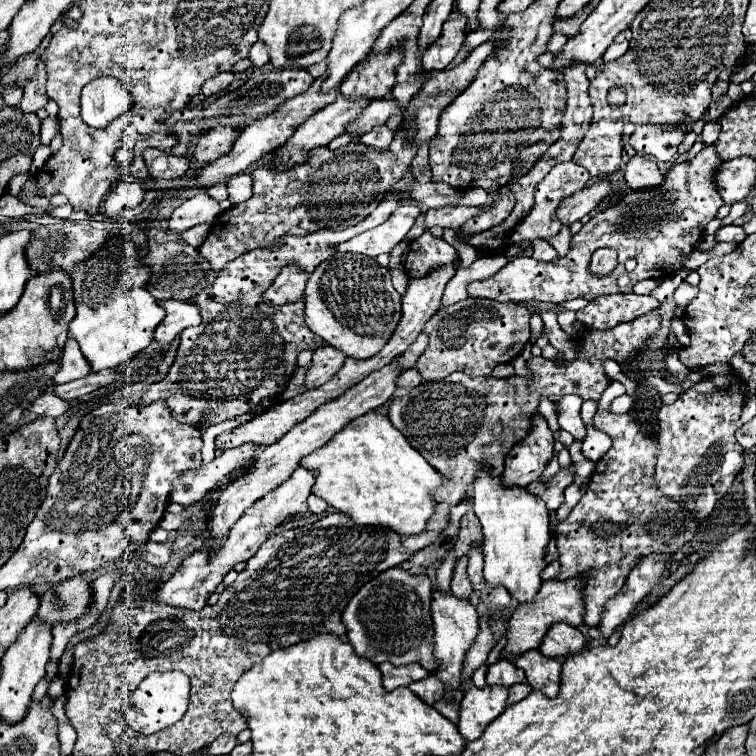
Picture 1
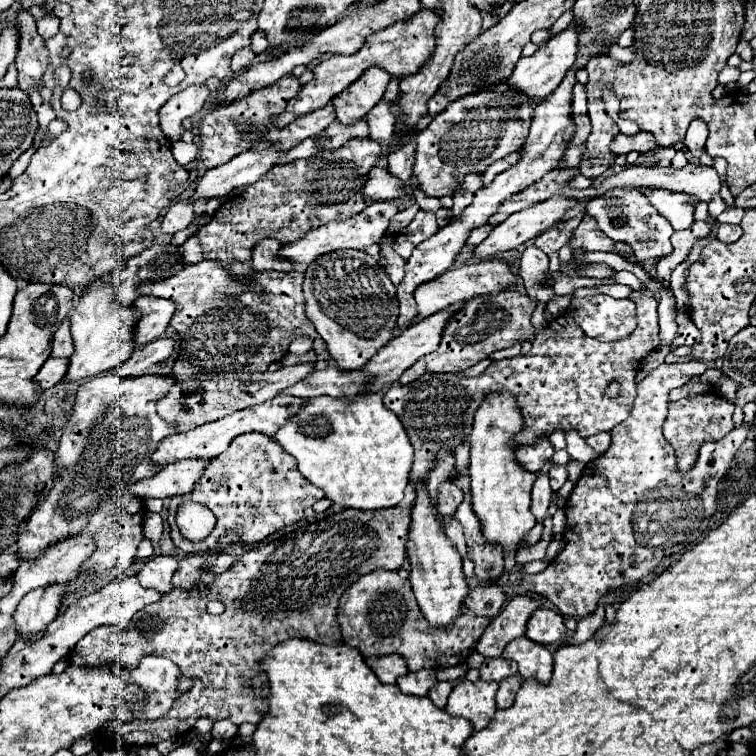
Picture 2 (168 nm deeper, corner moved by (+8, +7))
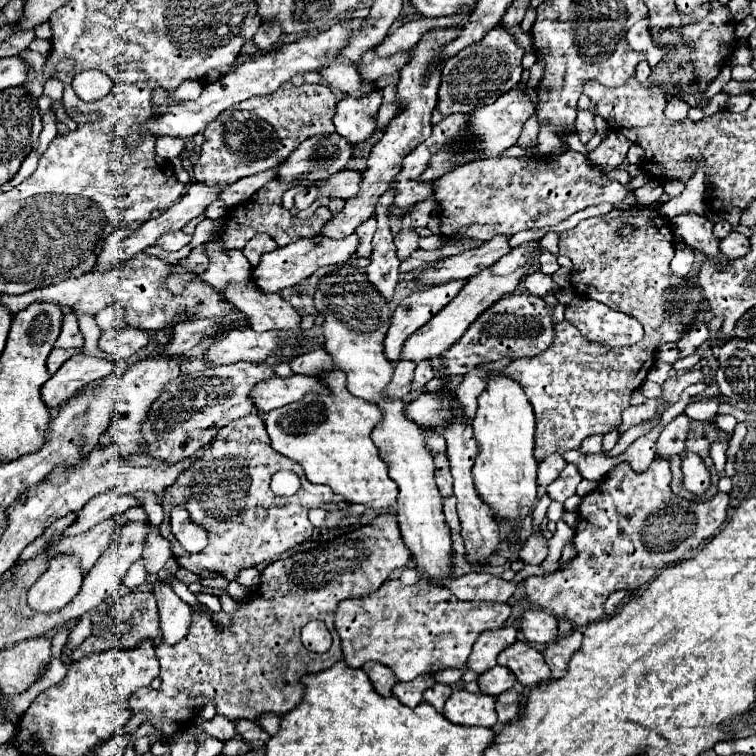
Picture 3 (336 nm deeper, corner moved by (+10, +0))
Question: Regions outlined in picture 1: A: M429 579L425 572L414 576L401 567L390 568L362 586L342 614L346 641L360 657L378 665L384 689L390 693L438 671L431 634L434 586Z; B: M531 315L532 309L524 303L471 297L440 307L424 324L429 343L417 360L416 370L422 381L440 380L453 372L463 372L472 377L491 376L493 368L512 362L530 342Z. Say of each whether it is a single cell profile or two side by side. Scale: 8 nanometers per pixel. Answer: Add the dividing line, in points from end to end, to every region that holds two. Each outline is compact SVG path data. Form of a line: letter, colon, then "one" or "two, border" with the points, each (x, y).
A: two, border (377, 664), (385, 661), (395, 665), (415, 662), (419, 663), (429, 673)
B: one

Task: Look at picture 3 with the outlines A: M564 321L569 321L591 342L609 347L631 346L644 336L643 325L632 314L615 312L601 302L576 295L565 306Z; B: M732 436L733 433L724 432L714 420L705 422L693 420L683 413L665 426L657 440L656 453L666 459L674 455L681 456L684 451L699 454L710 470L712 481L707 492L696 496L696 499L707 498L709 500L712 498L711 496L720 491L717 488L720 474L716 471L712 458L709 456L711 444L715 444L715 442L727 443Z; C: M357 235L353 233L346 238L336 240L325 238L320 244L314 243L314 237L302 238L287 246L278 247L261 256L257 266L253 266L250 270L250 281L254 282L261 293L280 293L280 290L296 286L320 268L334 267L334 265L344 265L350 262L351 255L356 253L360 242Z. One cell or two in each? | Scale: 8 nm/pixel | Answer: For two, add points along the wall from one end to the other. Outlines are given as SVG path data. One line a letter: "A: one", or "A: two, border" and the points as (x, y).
A: one
B: two, border (692, 419), (689, 422), (688, 433), (684, 441), (683, 447), (686, 450)
C: one

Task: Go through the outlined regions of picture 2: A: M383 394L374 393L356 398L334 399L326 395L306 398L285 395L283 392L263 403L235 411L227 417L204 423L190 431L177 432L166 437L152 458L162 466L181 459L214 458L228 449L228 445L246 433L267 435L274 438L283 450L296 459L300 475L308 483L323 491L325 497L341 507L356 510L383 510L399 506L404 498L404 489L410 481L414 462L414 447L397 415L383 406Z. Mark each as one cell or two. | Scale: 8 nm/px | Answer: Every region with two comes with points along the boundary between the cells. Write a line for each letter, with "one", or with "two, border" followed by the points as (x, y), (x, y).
A: two, border (308, 400), (300, 410), (293, 414), (274, 433), (274, 437)

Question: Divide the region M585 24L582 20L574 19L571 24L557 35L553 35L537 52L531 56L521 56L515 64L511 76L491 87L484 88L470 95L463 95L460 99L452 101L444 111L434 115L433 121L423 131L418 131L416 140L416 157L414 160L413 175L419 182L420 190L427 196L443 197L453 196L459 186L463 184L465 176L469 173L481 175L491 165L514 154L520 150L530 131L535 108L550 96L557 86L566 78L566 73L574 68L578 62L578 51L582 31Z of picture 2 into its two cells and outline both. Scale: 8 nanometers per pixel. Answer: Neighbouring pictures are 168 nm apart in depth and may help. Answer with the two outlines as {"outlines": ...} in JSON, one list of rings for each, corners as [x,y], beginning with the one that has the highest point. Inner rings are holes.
{"outlines":[[[[572,20],[565,30],[553,35],[545,45],[538,47],[534,55],[521,56],[515,64],[511,76],[506,79],[507,83],[530,96],[538,96],[541,99],[550,96],[563,82],[563,78],[566,78],[566,73],[572,70],[578,62],[580,38],[583,30],[585,30],[585,24],[582,20]]],[[[506,80],[452,101],[444,111],[434,115],[433,121],[426,129],[418,131],[413,175],[419,182],[420,190],[427,196],[435,198],[445,195],[453,196],[454,191],[463,184],[467,174],[479,173],[481,175],[491,163],[518,152],[520,144],[524,142],[530,131],[535,108],[544,101],[545,99],[538,96],[530,96],[518,88],[511,87]]]]}

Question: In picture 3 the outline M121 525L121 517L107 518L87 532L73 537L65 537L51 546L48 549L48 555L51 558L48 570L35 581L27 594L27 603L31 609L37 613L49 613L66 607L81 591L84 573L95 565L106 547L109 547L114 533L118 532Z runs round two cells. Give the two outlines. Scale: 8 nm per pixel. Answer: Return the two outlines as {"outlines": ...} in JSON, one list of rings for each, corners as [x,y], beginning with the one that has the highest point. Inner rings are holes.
{"outlines":[[[[121,517],[107,518],[87,532],[60,539],[48,549],[48,555],[50,558],[61,553],[77,555],[80,559],[81,569],[83,573],[86,573],[95,565],[106,547],[109,547],[114,533],[118,532],[121,525]]],[[[56,554],[50,559],[48,570],[31,586],[27,603],[37,613],[62,610],[81,591],[83,577],[77,555]]]]}

